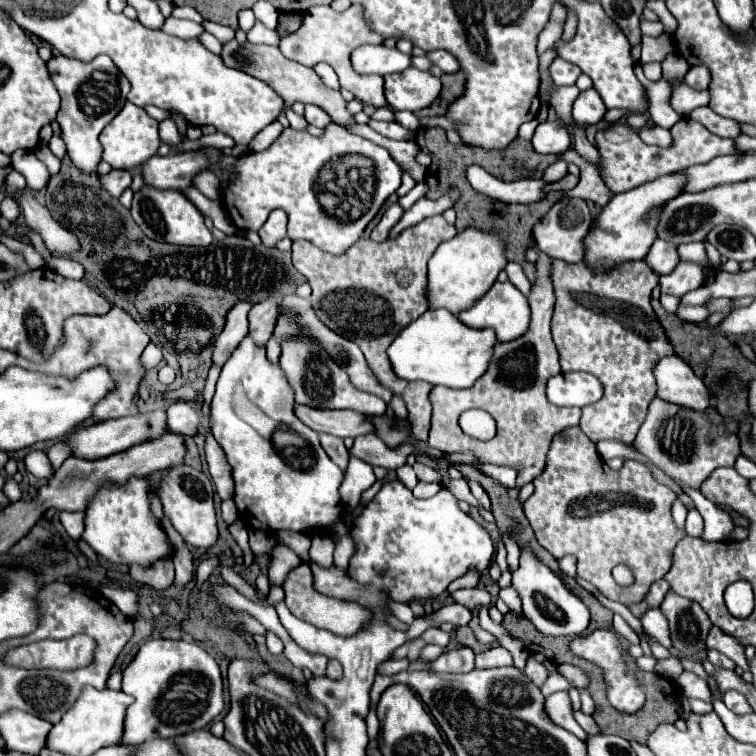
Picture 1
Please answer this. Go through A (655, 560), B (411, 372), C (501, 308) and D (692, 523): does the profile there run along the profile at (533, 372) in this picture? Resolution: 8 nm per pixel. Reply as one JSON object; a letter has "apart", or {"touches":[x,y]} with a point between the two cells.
{"A":{"touches":[549,449]},"B":{"touches":[475,380]},"C":{"touches":[528,324]},"D":"apart"}

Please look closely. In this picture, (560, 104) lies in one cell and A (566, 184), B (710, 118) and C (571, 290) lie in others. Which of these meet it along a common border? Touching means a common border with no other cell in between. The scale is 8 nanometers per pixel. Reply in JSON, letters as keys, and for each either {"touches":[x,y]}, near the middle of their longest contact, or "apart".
{"A":"apart","B":"apart","C":"apart"}

